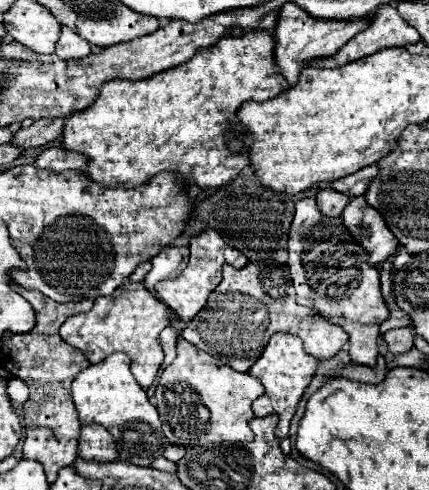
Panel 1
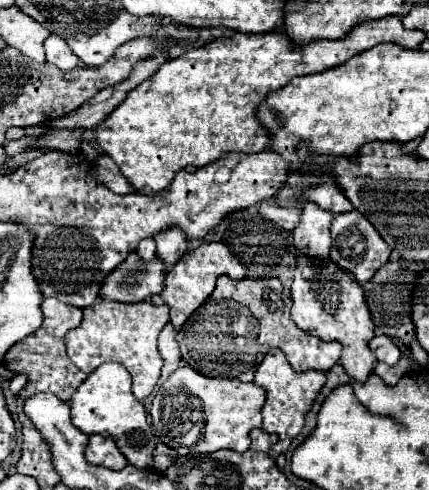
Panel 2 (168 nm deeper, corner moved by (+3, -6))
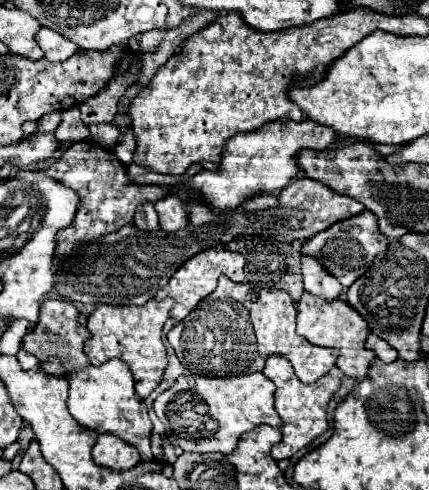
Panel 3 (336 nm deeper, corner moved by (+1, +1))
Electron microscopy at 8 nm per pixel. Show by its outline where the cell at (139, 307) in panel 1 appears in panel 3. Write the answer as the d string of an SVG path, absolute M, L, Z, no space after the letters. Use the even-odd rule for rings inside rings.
M148 300L144 306L106 306L98 304L94 312L88 316L88 330L90 338L84 342L84 352L90 360L90 364L100 366L106 360L120 358L124 360L136 382L136 394L138 398L146 398L162 380L164 368L166 368L166 346L162 344L162 326L170 318L174 300Z

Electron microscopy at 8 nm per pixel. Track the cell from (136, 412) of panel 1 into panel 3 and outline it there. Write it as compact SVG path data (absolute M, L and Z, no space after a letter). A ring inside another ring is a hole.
M108 360L100 366L88 366L80 372L70 374L70 394L68 394L68 410L72 418L84 428L96 432L110 432L124 442L138 448L142 460L152 460L150 452L150 434L152 422L144 402L134 392L134 380L130 368L122 360Z

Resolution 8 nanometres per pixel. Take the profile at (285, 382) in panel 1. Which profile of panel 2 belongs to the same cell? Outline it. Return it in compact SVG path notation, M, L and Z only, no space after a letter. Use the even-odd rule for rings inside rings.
M268 351L264 361L256 369L254 383L266 389L266 403L262 407L262 417L264 417L264 431L276 433L280 437L281 448L286 451L286 447L300 435L304 423L306 423L306 413L312 409L312 403L316 395L320 393L322 385L326 383L326 375L322 371L306 371L306 373L296 373L292 371L286 355L282 351Z

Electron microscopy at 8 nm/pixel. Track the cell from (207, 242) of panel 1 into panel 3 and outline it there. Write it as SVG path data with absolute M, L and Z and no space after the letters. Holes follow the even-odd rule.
M208 248L208 250L202 250L198 256L192 256L190 260L186 260L186 262L174 272L174 276L170 278L170 282L168 282L162 290L158 290L158 294L156 294L154 298L156 298L156 300L162 300L162 298L166 298L166 296L174 298L176 304L174 304L170 316L180 322L180 320L184 320L184 316L190 314L190 310L192 310L202 298L206 298L210 292L214 292L216 282L218 282L218 278L220 278L222 274L228 276L228 278L234 280L234 282L244 282L244 264L246 264L246 262L244 262L244 256L242 256L240 252L232 252L232 250L226 250L226 248Z

